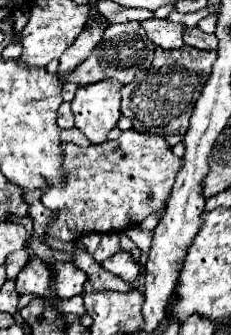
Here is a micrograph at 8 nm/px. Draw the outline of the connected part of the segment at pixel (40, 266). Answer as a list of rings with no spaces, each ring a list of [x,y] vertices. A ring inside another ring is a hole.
[[[32,258],[16,278],[18,294],[40,294],[42,298],[72,298],[84,292],[88,276],[72,262],[48,266],[40,258]]]

